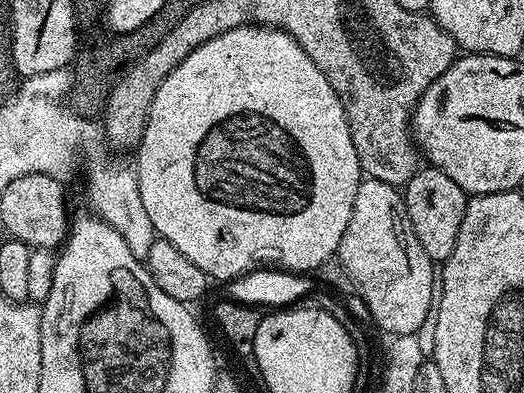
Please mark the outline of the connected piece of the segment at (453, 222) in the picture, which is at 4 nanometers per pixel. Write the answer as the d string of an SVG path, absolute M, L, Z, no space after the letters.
M430 166L420 167L419 171L413 174L413 178L407 180L402 193L405 210L409 214L409 222L413 226L413 234L417 234L417 242L421 242L421 250L425 250L425 254L432 262L447 260L449 254L453 254L453 246L457 246L457 230L461 230L461 218L465 218L468 193L463 192L461 186L457 186L457 182L453 182L453 178L449 178L449 174Z

